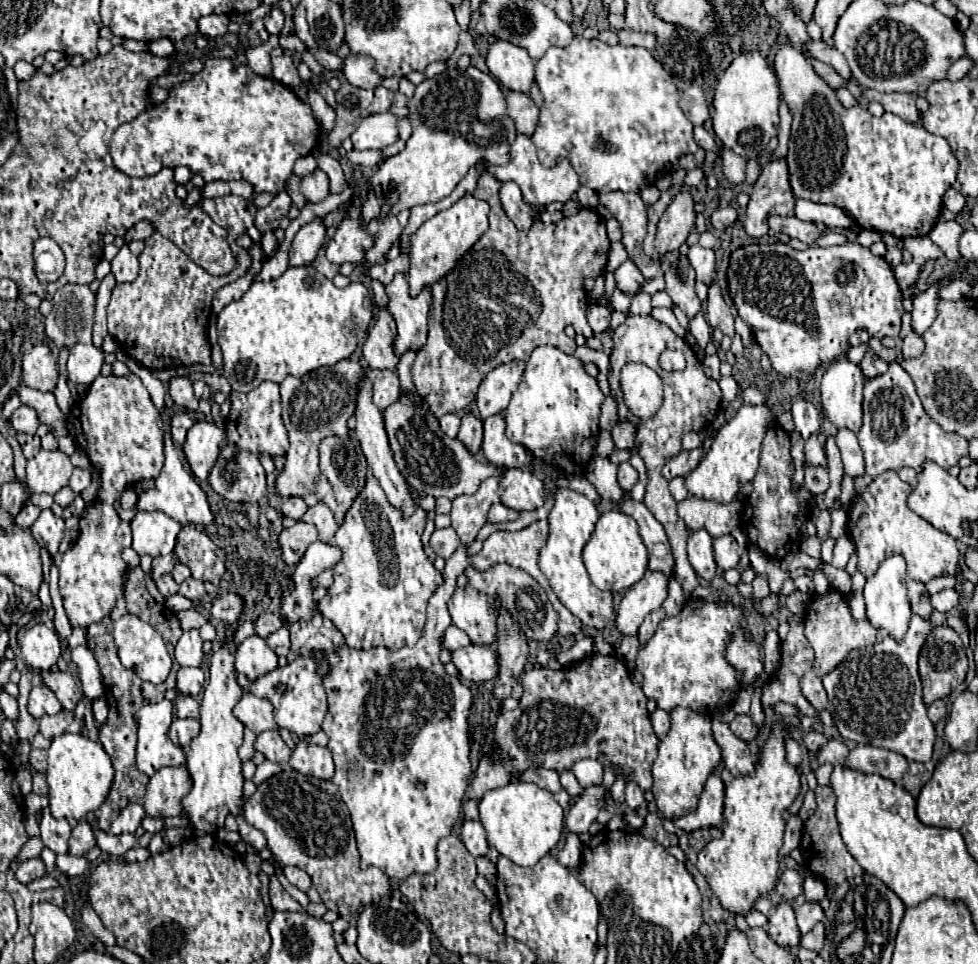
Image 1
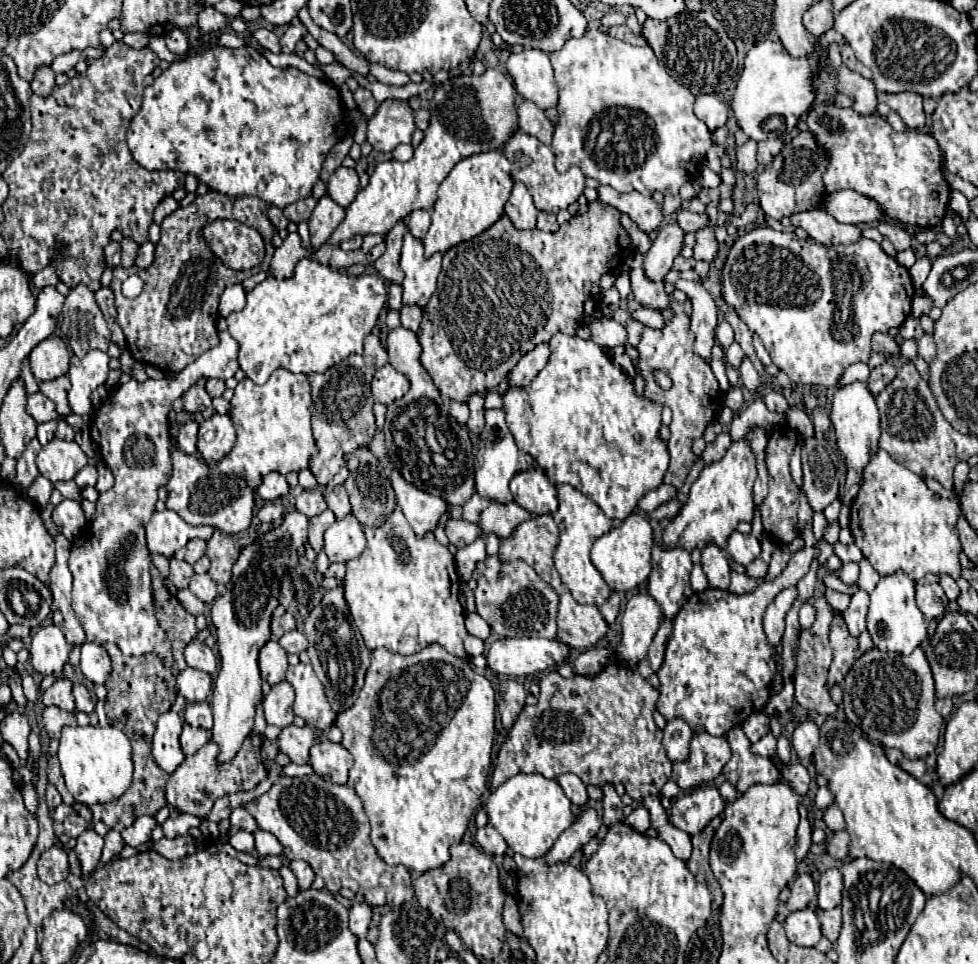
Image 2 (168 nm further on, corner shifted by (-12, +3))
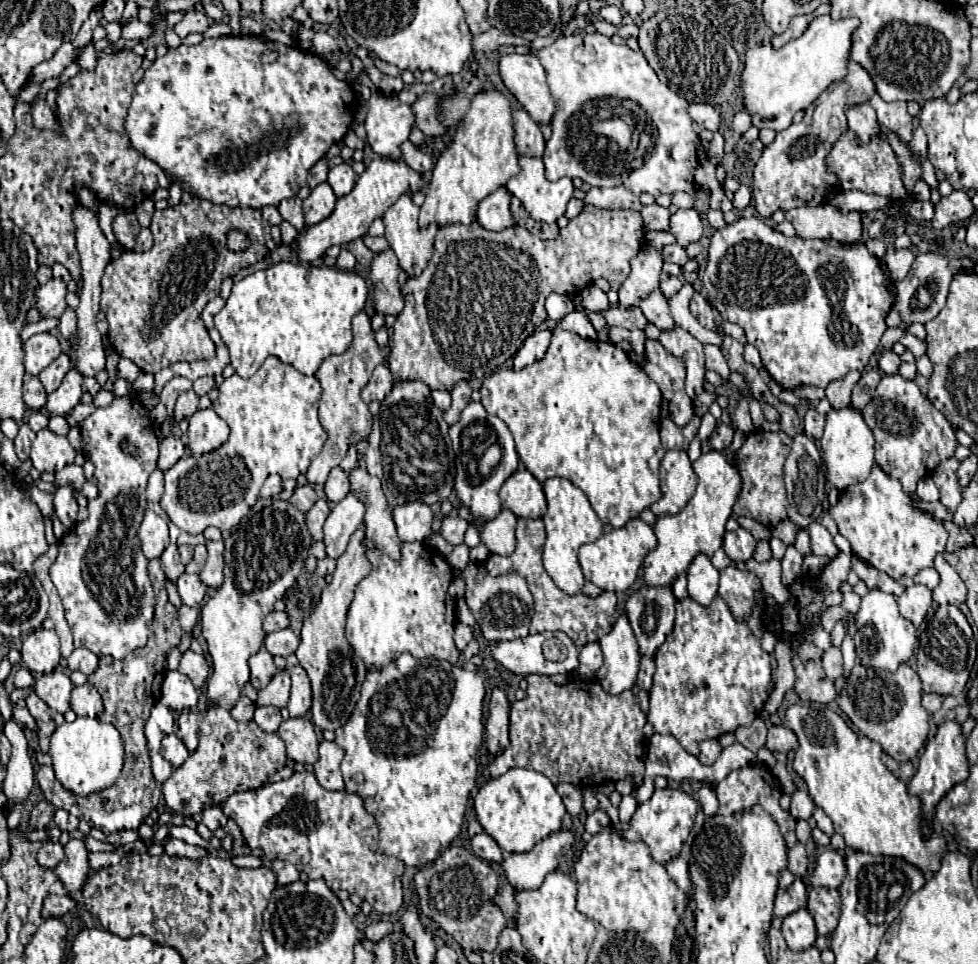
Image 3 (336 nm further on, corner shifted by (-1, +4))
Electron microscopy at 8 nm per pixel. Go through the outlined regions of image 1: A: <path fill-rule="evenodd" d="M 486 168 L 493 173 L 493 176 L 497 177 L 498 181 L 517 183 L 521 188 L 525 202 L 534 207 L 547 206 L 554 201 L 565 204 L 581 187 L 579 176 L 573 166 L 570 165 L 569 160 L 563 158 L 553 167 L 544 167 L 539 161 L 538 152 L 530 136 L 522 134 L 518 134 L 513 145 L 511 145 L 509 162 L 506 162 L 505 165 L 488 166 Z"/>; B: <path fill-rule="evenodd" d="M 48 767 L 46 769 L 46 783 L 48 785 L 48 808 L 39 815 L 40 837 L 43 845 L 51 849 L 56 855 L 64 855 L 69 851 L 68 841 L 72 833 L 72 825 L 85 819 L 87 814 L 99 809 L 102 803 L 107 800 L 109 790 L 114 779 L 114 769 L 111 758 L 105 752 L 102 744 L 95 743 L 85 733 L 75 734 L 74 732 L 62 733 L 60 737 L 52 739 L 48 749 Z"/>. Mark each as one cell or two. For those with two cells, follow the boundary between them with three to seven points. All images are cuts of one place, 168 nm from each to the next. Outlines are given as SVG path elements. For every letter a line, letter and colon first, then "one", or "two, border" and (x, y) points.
A: one
B: two, border (47, 809), (54, 817), (64, 818), (71, 825)

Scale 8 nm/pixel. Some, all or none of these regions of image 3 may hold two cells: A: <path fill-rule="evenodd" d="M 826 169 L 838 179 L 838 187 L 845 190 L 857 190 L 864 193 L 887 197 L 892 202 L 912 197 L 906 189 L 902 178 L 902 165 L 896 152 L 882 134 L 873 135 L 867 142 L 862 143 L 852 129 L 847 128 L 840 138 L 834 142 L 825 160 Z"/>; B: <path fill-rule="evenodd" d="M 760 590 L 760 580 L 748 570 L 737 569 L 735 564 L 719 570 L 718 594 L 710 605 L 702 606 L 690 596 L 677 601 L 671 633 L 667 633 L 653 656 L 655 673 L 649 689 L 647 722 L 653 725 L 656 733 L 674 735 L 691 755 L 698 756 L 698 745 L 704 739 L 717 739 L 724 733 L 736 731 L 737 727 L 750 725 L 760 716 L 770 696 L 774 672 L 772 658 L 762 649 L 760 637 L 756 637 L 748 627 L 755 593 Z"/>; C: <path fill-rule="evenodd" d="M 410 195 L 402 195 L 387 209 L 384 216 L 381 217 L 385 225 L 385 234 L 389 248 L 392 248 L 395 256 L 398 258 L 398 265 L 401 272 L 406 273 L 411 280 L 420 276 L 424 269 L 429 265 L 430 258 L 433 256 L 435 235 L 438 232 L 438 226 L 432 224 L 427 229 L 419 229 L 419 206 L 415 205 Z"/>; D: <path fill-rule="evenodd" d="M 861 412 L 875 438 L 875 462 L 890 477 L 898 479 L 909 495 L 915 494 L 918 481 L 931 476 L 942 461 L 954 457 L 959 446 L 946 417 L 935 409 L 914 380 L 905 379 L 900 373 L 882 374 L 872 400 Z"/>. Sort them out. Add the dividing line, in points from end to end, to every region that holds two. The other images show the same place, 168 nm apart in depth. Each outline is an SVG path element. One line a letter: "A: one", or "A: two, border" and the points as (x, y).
A: one
B: two, border (717, 595), (725, 601), (735, 616), (739, 619), (747, 620)
C: one
D: one

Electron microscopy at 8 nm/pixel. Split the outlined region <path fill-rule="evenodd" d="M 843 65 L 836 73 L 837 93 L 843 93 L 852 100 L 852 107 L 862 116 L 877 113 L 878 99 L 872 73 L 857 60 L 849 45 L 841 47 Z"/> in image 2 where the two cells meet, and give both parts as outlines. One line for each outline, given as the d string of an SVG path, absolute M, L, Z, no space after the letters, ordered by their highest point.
M843 45L843 47L841 47L841 57L843 65L849 68L849 70L858 72L863 75L863 78L872 79L871 70L867 68L867 66L864 66L862 62L857 60L855 53L849 45Z
M841 65L836 73L837 93L843 93L852 100L852 107L862 116L877 113L878 99L876 87L872 79L863 78L858 72Z

